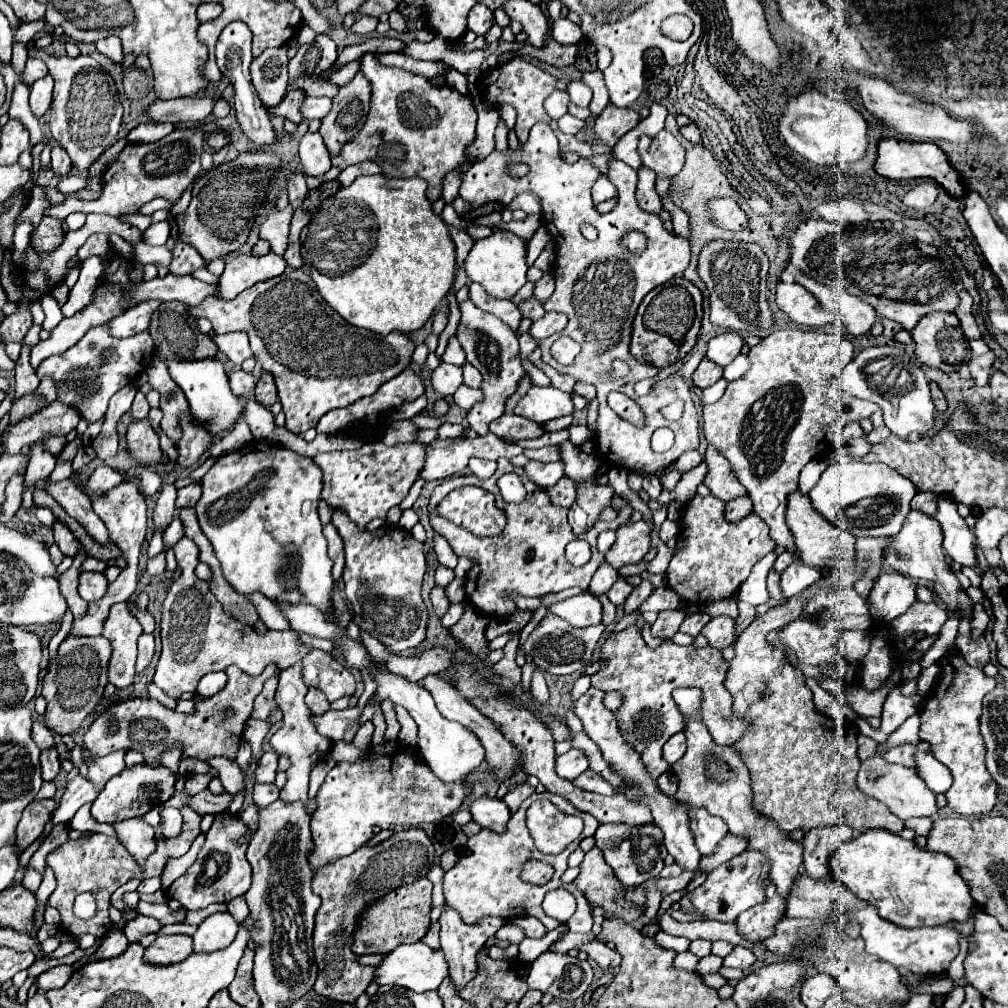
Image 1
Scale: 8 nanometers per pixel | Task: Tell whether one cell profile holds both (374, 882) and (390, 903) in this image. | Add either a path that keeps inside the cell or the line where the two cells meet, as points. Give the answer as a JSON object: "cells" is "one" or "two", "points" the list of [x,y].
{"cells":"two","points":[[359,927],[360,919],[370,903],[378,901],[385,894],[391,893],[405,884],[414,882],[417,878],[421,878]]}

